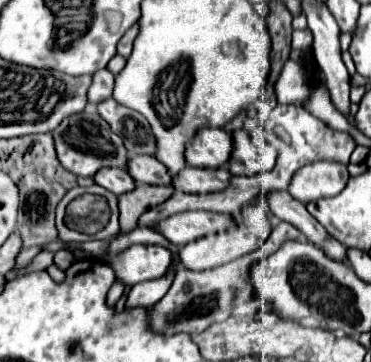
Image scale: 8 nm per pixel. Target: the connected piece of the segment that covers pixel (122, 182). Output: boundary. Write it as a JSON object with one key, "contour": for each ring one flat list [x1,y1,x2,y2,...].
{"contour":[[112,168,112,170,106,170,106,172,98,172,98,176,94,176,94,182,100,184,102,188,106,188,106,190,118,194,118,196,136,188,134,178,128,172,122,172,120,168,118,170]]}

